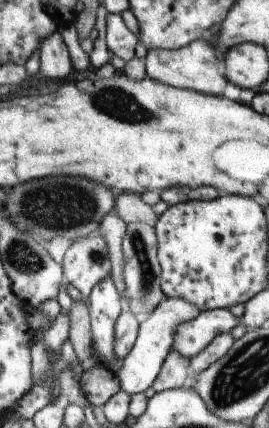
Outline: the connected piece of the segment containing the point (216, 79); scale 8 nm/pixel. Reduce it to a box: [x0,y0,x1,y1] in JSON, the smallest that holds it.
[143,37,227,96]

